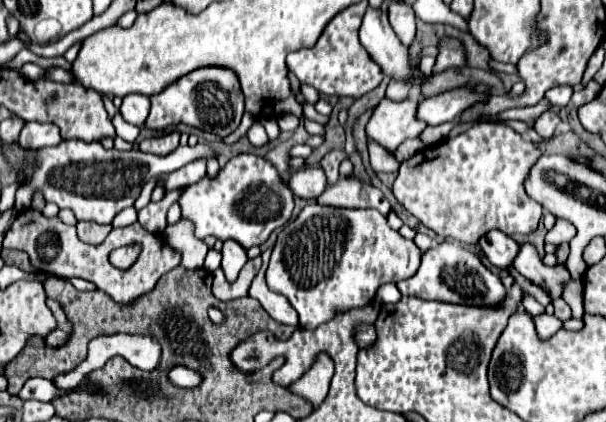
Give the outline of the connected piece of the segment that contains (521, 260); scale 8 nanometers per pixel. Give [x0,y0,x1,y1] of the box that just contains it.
[513,245,571,299]

